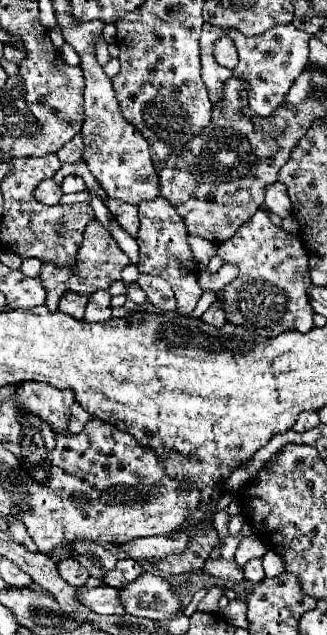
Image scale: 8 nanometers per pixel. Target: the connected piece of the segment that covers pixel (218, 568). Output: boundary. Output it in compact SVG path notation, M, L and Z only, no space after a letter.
M209 558L209 560L205 562L205 566L203 566L203 572L207 572L207 574L213 576L213 578L235 580L237 584L247 582L245 576L243 576L243 568L237 566L233 560L223 560L223 558L213 560L213 558Z

